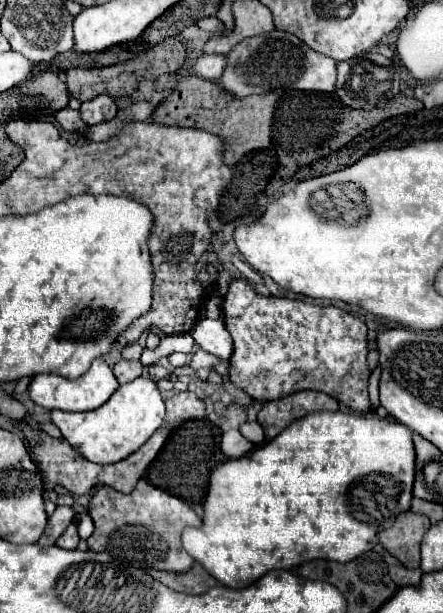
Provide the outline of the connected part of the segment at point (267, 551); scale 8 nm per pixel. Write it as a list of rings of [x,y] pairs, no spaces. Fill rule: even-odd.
[[[317,411],[309,413],[307,417],[295,419],[283,433],[279,433],[275,439],[271,439],[265,445],[259,445],[251,453],[247,453],[241,459],[229,459],[223,465],[219,465],[211,477],[209,477],[209,491],[203,503],[203,525],[199,529],[187,527],[183,531],[183,547],[187,553],[203,565],[203,569],[213,575],[217,581],[221,581],[225,587],[241,589],[263,577],[267,571],[273,569],[293,569],[305,561],[313,559],[333,559],[339,563],[347,563],[367,551],[371,551],[377,545],[377,533],[381,529],[387,529],[393,525],[395,517],[399,513],[409,511],[411,499],[413,499],[413,481],[415,481],[415,447],[413,447],[413,431],[407,429],[401,423],[387,421],[376,415],[360,415],[354,412],[343,411]]]

